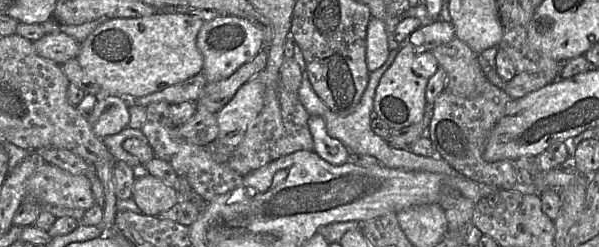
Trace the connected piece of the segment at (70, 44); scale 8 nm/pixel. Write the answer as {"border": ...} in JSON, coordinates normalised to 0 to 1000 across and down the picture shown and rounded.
{"border":[[[107,130],[77,138],[55,178],[65,227],[85,239],[98,263],[129,235],[135,194],[134,174]]]}

